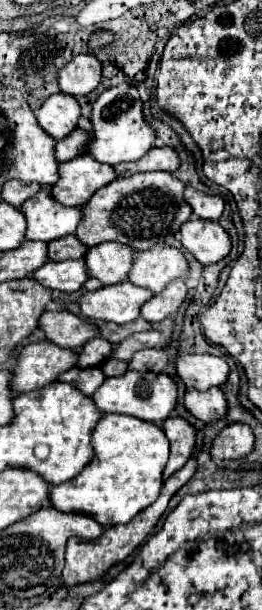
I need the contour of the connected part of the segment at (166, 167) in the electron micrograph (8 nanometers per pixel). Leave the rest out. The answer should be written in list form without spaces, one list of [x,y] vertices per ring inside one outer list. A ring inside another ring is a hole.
[[[156,147],[148,155],[144,155],[140,161],[134,163],[124,163],[116,165],[116,173],[120,177],[130,177],[134,173],[144,173],[144,171],[178,171],[180,167],[180,157],[172,147]]]

